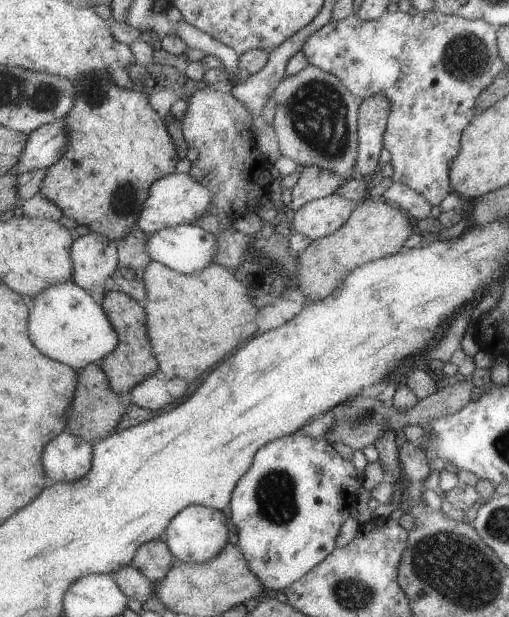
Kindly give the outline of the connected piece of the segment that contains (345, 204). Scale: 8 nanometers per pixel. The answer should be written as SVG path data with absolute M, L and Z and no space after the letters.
M337 193L307 201L289 212L291 231L303 234L311 240L327 236L349 218L356 205Z

